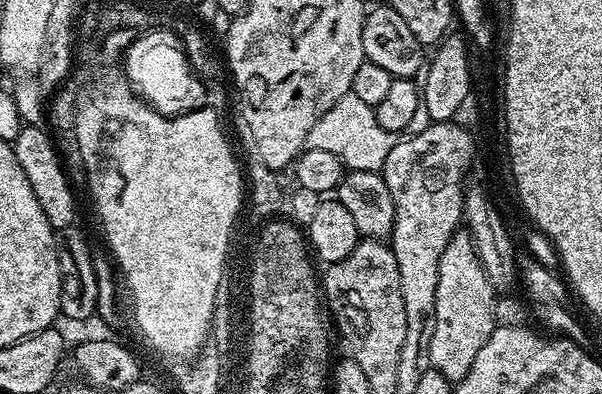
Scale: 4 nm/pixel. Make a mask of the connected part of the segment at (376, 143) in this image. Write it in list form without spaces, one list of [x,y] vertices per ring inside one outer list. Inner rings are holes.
[[[351,93],[344,95],[324,114],[310,129],[307,149],[323,149],[326,153],[334,153],[344,163],[348,171],[383,172],[386,157],[390,157],[390,149],[398,142],[393,132],[382,129],[376,120],[376,109],[365,105],[359,97]]]

